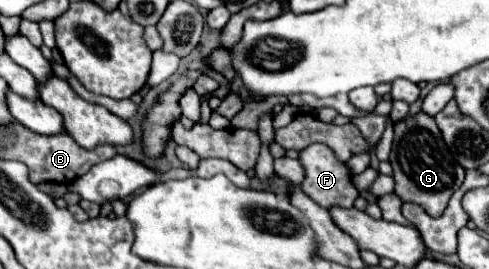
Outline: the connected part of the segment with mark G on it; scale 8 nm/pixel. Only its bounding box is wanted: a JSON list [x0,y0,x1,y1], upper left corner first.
[390,112,464,216]

